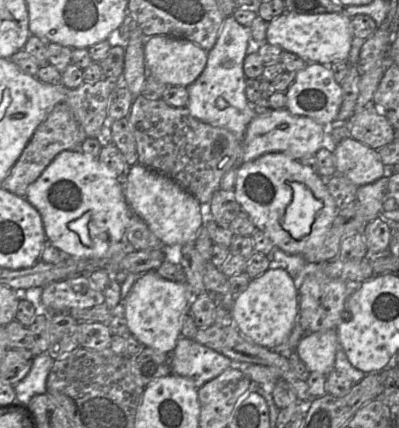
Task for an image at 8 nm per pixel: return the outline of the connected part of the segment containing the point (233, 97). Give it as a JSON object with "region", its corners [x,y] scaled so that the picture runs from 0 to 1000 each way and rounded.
{"region":[[[584,37],[564,40],[536,110],[521,119],[519,147],[504,175],[474,199],[466,252],[496,280],[579,306],[607,329],[624,287],[644,271],[614,220],[617,185],[609,145],[629,91],[624,65],[596,54]]]}

